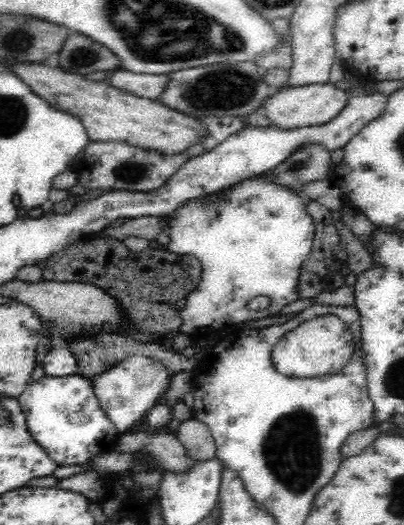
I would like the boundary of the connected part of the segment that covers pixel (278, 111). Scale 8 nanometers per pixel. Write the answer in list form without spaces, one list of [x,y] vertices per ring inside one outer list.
[[[331,83],[291,87],[285,85],[265,95],[263,105],[257,110],[269,120],[269,126],[287,130],[290,128],[315,127],[331,121],[346,106],[349,92],[341,90]]]

